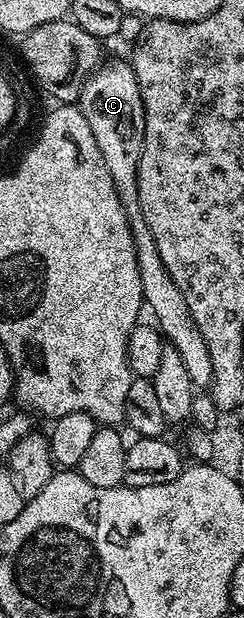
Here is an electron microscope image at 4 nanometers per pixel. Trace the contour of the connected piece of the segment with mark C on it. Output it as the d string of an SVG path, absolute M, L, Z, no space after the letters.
M127 59L112 60L101 63L100 67L85 80L80 88L78 101L80 113L90 125L90 134L94 134L94 142L98 142L98 150L102 150L102 160L110 170L110 178L114 182L114 190L118 194L120 204L128 215L128 225L134 238L136 257L138 258L138 278L142 278L142 294L147 311L156 315L158 325L165 341L178 350L178 358L186 366L186 374L190 374L193 389L207 389L212 383L214 365L210 362L210 350L206 350L206 340L194 326L194 318L190 314L190 306L186 306L184 290L174 286L174 278L170 278L170 270L162 266L162 258L158 254L158 246L154 246L154 234L150 234L150 226L140 213L138 202L138 162L142 154L144 141L144 103L138 86L138 78L134 74L131 63Z

